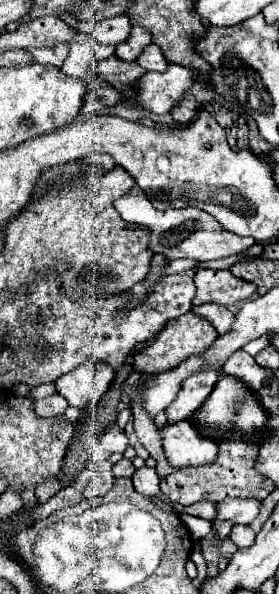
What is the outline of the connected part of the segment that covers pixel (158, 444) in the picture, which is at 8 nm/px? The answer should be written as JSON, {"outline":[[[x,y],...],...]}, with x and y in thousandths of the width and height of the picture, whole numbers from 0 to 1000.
{"outline":[[[480,675],[480,682],[473,682],[473,702],[480,702],[480,722],[487,722],[502,746],[530,756],[538,769],[559,773],[566,800],[595,803],[595,800],[624,796],[624,790],[609,790],[609,783],[595,783],[595,769],[581,763],[581,736],[566,736],[566,719],[559,719],[552,705],[538,705],[538,702],[523,702],[523,695],[509,695],[509,682],[495,682],[495,675]]]}

